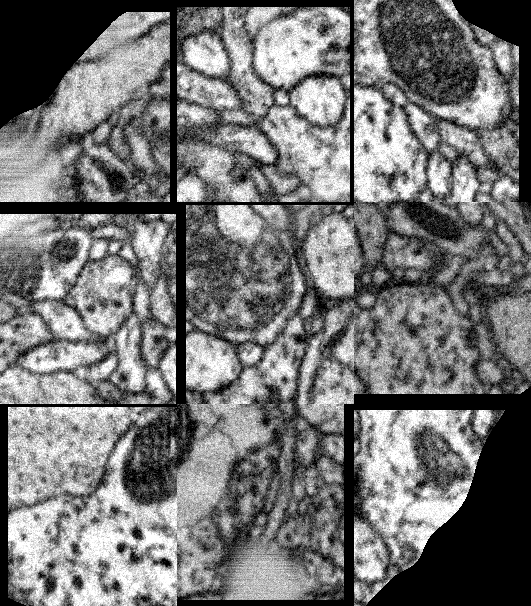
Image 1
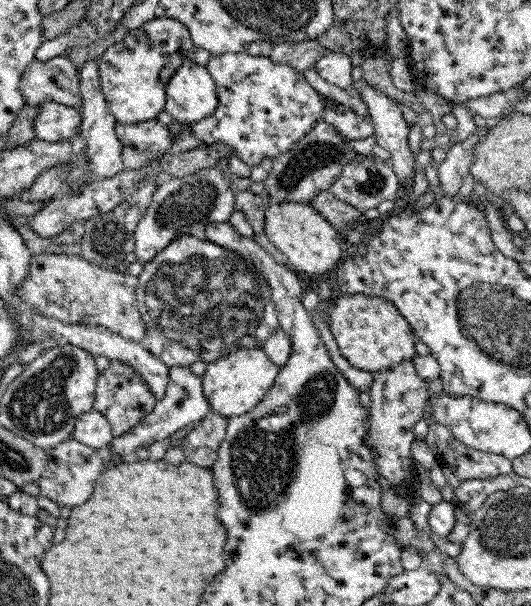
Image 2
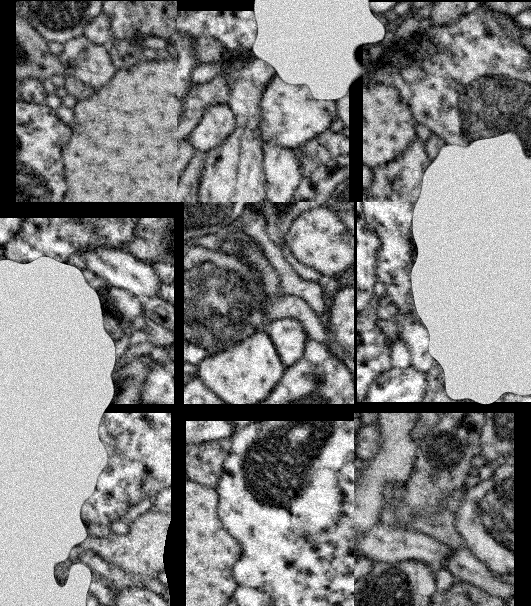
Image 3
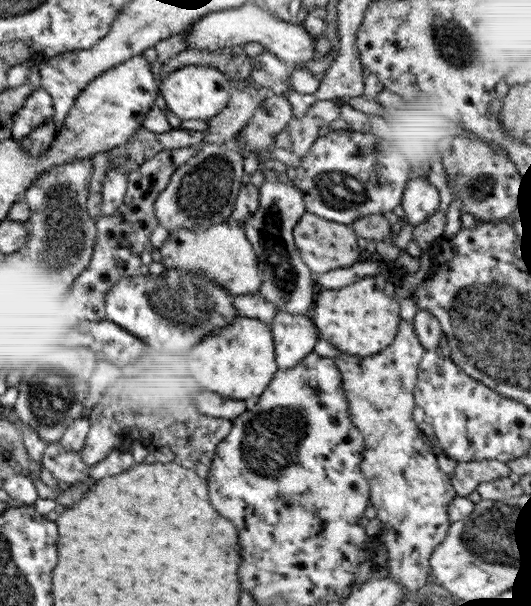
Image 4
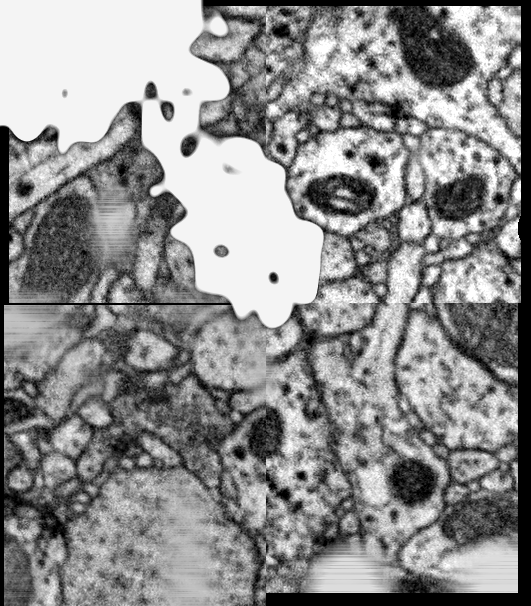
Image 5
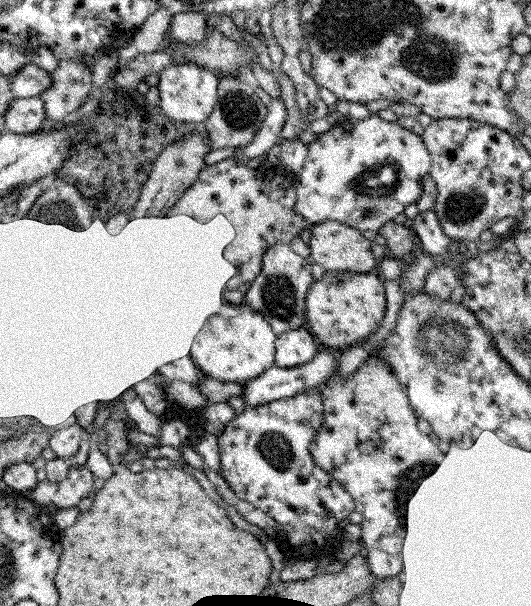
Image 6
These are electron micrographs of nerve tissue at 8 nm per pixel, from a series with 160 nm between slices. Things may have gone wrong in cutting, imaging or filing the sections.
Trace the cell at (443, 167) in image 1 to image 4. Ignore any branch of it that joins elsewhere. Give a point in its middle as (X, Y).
(250, 24)

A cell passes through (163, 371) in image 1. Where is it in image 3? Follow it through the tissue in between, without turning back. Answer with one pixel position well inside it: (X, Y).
(244, 376)

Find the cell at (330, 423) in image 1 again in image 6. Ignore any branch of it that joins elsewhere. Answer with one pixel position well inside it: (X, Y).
(344, 306)

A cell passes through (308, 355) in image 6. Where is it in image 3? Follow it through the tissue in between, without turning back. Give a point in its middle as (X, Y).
(288, 335)

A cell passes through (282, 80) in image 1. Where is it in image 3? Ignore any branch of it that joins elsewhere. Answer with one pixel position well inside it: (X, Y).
(298, 104)

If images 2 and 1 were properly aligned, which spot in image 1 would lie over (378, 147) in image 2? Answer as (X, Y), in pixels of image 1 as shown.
(446, 229)

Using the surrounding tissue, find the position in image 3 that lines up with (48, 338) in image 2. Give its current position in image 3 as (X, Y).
(385, 549)

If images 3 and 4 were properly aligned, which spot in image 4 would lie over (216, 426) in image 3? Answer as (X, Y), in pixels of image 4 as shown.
(207, 409)

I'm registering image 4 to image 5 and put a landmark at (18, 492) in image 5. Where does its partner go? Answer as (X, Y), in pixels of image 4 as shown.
(14, 491)

